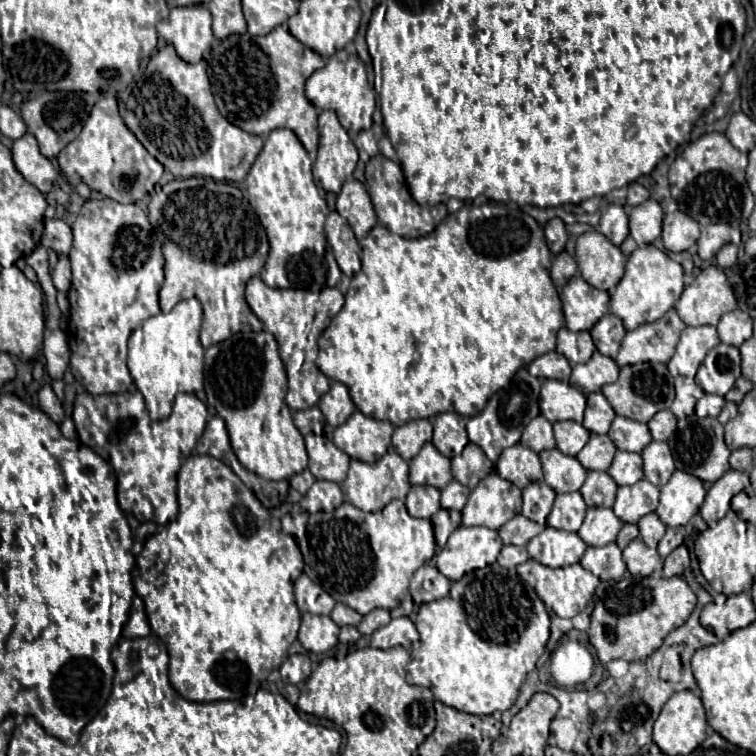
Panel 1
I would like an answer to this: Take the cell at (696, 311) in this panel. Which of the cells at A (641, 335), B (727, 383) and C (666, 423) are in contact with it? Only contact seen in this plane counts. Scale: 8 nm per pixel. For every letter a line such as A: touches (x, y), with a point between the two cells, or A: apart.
A: touches (679, 316)
B: apart
C: apart

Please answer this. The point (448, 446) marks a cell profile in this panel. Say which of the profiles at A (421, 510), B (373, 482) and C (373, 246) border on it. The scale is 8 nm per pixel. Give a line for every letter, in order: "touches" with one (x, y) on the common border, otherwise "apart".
A: apart
B: apart
C: touches (449, 411)

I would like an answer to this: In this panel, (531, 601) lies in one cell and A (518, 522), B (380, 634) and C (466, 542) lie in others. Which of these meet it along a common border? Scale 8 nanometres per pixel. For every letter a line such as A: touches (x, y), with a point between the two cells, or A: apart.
A: apart
B: touches (417, 632)
C: touches (473, 570)

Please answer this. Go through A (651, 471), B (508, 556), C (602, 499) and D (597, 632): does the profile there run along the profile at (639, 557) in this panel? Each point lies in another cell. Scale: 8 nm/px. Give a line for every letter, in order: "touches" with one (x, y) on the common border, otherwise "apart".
A: apart
B: apart
C: apart
D: touches (639, 576)

